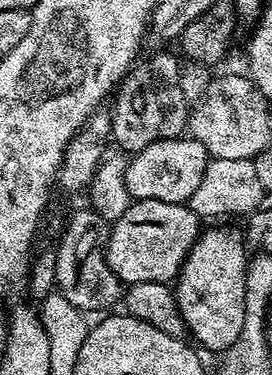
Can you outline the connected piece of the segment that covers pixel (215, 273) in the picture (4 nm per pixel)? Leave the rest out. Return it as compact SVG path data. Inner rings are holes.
M207 227L200 231L191 247L191 253L184 258L173 291L179 307L179 317L185 322L190 339L200 349L208 348L211 352L222 354L236 342L245 321L248 259L249 252L240 233L238 236L227 228Z

